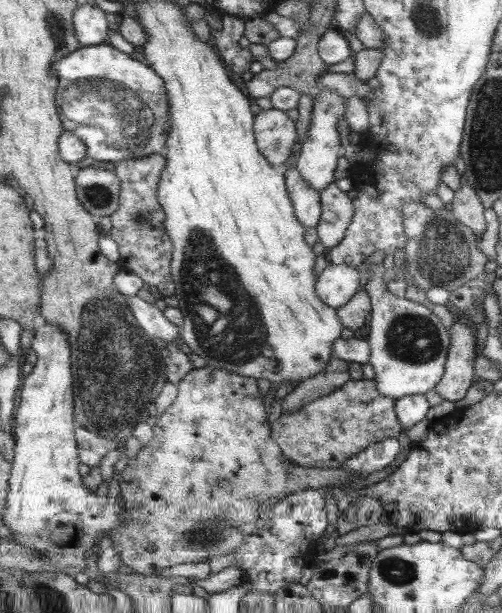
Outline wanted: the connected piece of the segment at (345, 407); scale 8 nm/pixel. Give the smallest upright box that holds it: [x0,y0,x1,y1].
[272,379,403,469]

